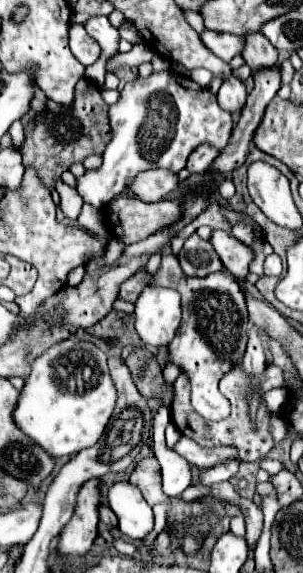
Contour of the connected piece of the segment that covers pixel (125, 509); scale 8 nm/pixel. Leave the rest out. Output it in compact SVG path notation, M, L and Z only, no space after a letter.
M130 480L114 482L106 492L106 500L118 518L118 528L128 538L140 542L152 530L152 508L142 498L138 486L134 486Z

